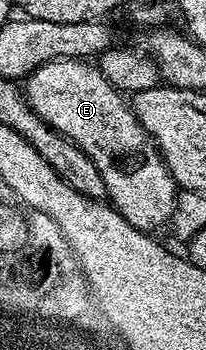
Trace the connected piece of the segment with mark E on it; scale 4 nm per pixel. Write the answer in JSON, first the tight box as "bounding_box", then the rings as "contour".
{"bounding_box":[23,59,177,233],"contour":[[[83,59],[47,61],[47,65],[39,65],[39,69],[35,69],[24,80],[23,92],[35,114],[61,135],[65,135],[95,163],[96,169],[102,174],[108,202],[116,207],[127,222],[146,233],[157,233],[161,226],[164,228],[168,224],[177,204],[177,183],[171,177],[160,151],[153,144],[152,137],[137,120],[130,100],[113,87],[107,77],[103,77],[99,68]]]}

